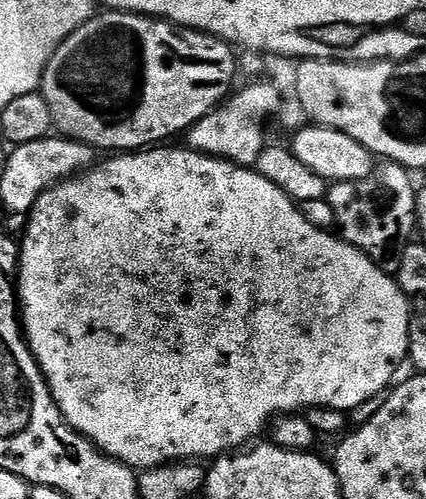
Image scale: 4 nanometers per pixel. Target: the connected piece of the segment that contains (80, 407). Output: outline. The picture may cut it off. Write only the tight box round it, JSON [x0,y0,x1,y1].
[16,144,410,472]

